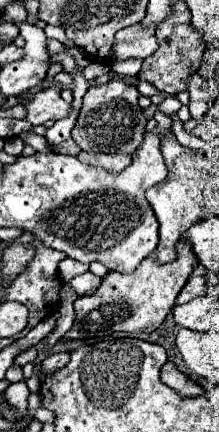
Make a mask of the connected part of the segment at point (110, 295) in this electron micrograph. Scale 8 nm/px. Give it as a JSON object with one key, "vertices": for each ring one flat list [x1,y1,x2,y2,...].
{"vertices":[[186,239,176,243,176,259,170,263,158,263,154,255,146,257,134,273,108,271,102,277,100,287,92,295,82,295,74,301,76,321,72,329,64,335,66,339,90,339,90,337,108,337,110,333,152,333,156,331,166,315,172,311,174,301,180,289,186,285,192,275,198,259,192,255,192,247]]}

